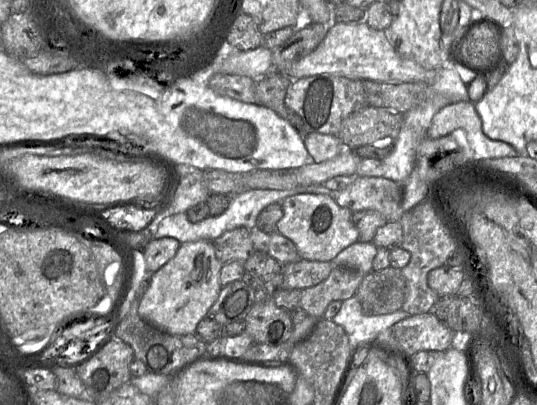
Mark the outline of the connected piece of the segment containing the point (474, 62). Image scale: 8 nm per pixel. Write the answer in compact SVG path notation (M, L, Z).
M483 23L475 26L457 48L457 60L474 67L485 69L497 59L499 53L499 36L496 28Z

